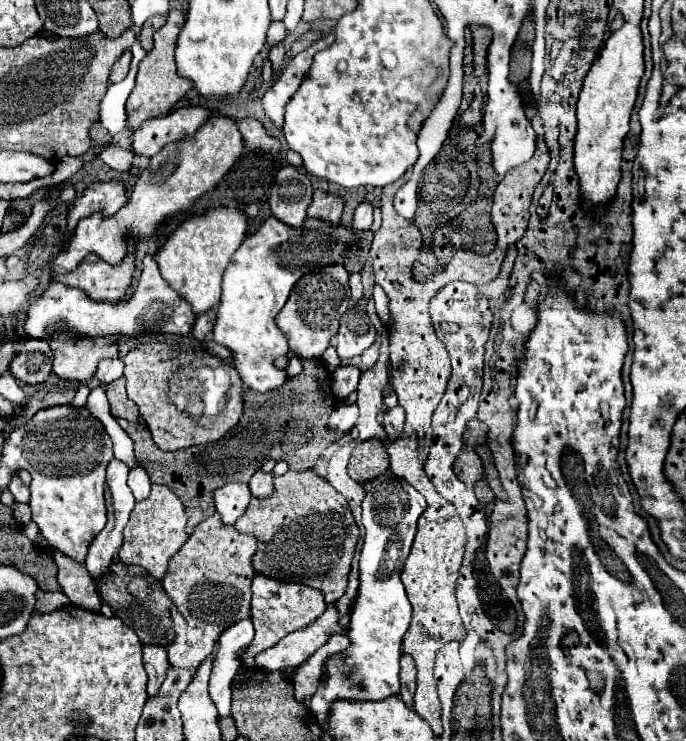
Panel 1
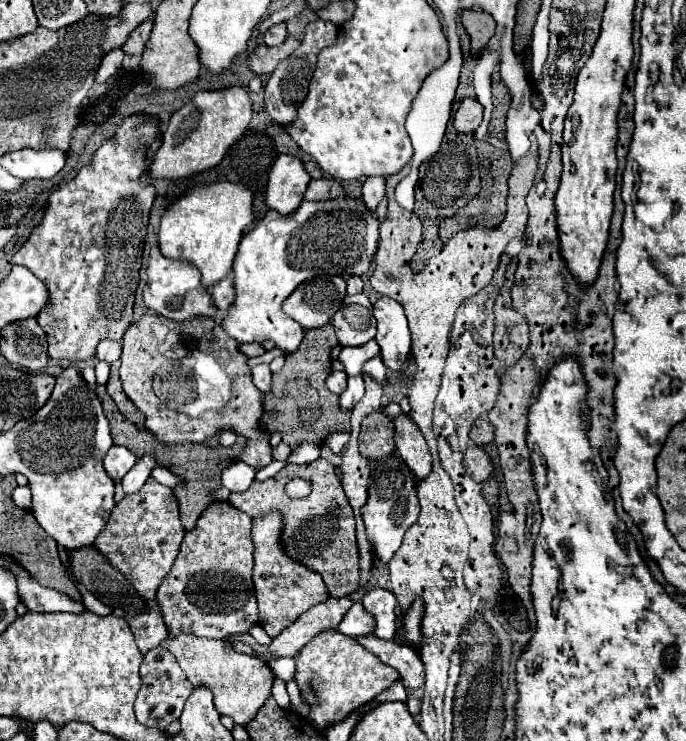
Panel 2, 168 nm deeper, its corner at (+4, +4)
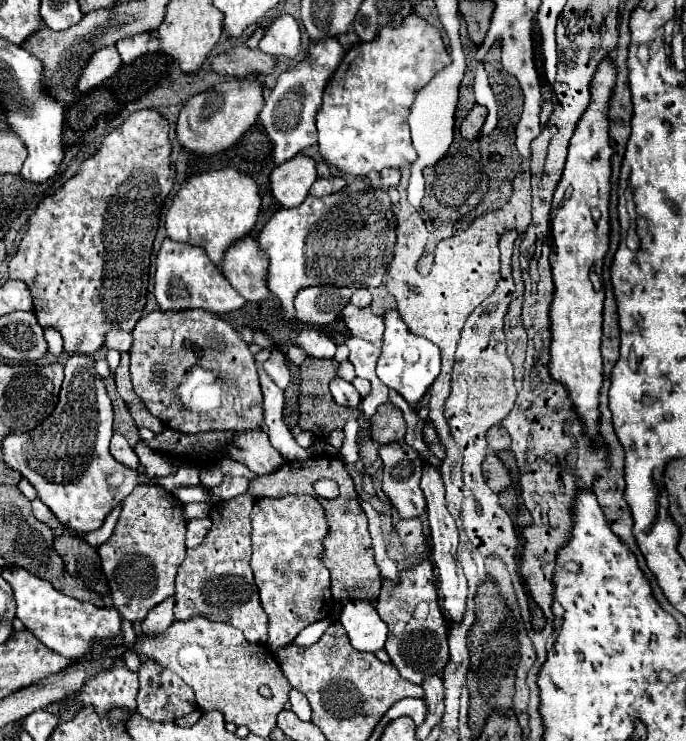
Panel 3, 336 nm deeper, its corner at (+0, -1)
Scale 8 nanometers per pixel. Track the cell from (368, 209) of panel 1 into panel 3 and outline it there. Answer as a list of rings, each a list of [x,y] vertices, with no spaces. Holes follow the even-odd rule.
[[[387,167],[381,171],[381,189],[389,189],[389,187],[395,187],[399,183],[399,177],[401,177],[401,171],[399,169],[393,169],[393,167]]]

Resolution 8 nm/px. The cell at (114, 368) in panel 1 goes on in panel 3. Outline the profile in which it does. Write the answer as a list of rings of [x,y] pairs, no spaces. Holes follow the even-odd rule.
[[[111,329],[111,331],[107,333],[107,337],[105,337],[105,345],[107,345],[109,349],[117,349],[117,351],[121,351],[121,353],[129,351],[131,341],[133,341],[131,331],[123,331],[123,329]]]

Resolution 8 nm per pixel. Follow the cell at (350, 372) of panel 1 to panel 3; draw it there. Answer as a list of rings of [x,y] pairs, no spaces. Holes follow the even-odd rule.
[[[335,377],[331,381],[331,393],[333,393],[333,399],[337,401],[337,405],[345,405],[345,407],[361,405],[361,395],[357,393],[357,389],[339,377]]]

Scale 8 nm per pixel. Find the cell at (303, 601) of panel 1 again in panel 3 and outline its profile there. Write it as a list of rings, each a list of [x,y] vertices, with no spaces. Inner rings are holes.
[[[297,493],[279,499],[255,499],[251,511],[253,557],[251,569],[259,587],[259,597],[269,615],[269,647],[289,645],[295,635],[333,613],[329,569],[323,563],[323,539],[329,533],[327,517],[313,495]]]

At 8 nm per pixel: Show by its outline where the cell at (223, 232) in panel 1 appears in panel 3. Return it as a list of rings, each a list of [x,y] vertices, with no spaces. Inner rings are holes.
[[[233,167],[197,173],[191,175],[173,197],[165,221],[167,237],[175,241],[199,243],[201,247],[205,247],[205,251],[209,251],[209,257],[221,267],[225,247],[229,247],[231,241],[251,233],[259,215],[259,207],[259,189],[249,175]]]

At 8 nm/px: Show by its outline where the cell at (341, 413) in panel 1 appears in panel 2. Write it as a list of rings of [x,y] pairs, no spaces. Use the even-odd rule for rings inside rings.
[[[353,376],[349,378],[349,384],[347,384],[347,390],[339,396],[339,408],[343,412],[349,412],[353,410],[353,406],[363,398],[363,376]]]

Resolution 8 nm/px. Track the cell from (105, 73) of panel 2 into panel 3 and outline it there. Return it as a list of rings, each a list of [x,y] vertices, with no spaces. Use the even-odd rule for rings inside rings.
[[[115,47],[97,49],[89,57],[89,61],[83,65],[83,69],[79,73],[79,79],[75,83],[75,91],[85,93],[85,91],[93,89],[95,85],[109,79],[117,71],[119,65],[121,65],[121,61],[119,61],[119,53],[115,51]]]

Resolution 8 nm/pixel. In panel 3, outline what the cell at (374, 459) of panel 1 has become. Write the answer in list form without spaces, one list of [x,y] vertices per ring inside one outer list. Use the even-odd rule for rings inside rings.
[[[383,403],[377,407],[377,413],[371,419],[371,439],[375,443],[395,443],[405,437],[405,419],[397,405]]]

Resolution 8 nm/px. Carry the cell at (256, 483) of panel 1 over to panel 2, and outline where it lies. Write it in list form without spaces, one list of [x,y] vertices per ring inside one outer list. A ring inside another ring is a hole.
[[[145,314],[139,322],[125,330],[121,342],[121,382],[125,394],[145,414],[145,428],[163,444],[203,442],[222,430],[235,430],[249,438],[247,448],[239,459],[255,470],[265,468],[271,462],[271,446],[267,434],[259,428],[261,416],[261,392],[251,382],[247,358],[239,352],[237,342],[223,332],[223,328],[211,318],[191,318],[187,322],[171,322],[169,318]]]

